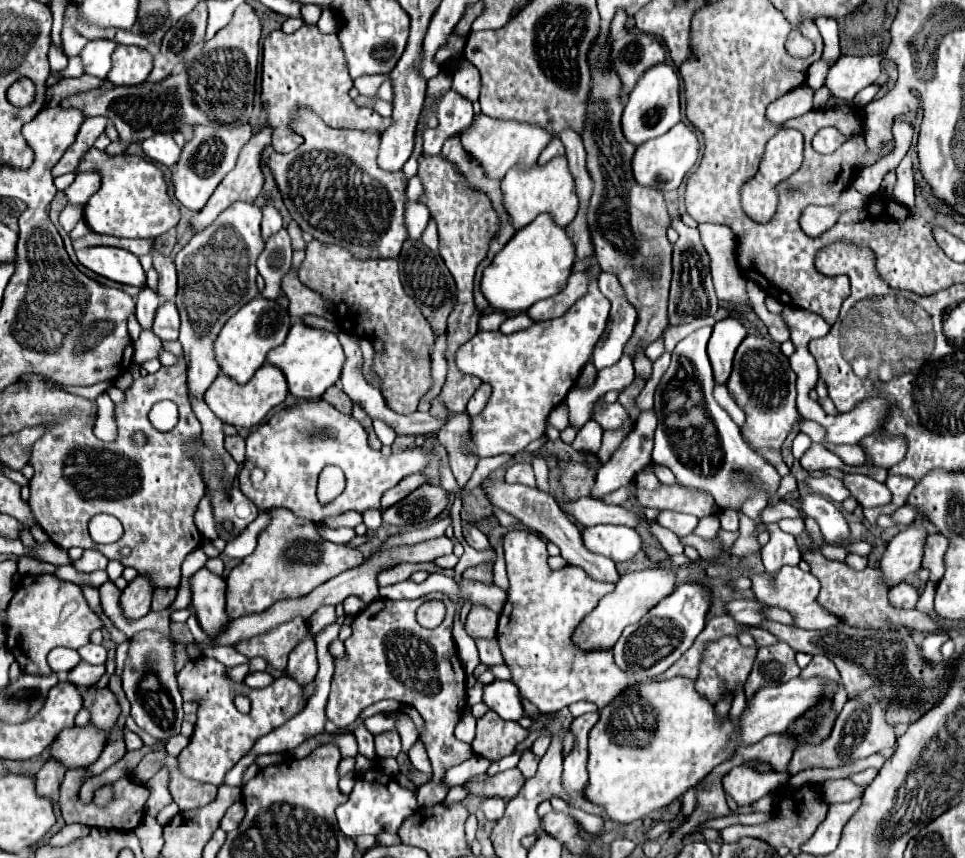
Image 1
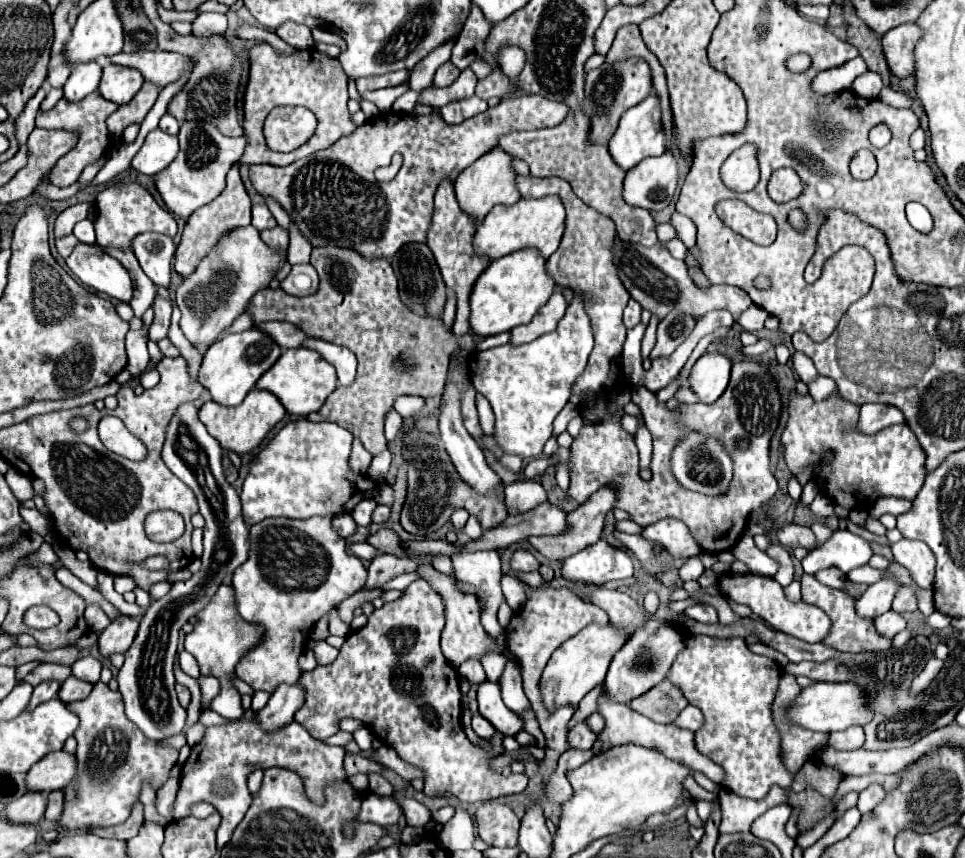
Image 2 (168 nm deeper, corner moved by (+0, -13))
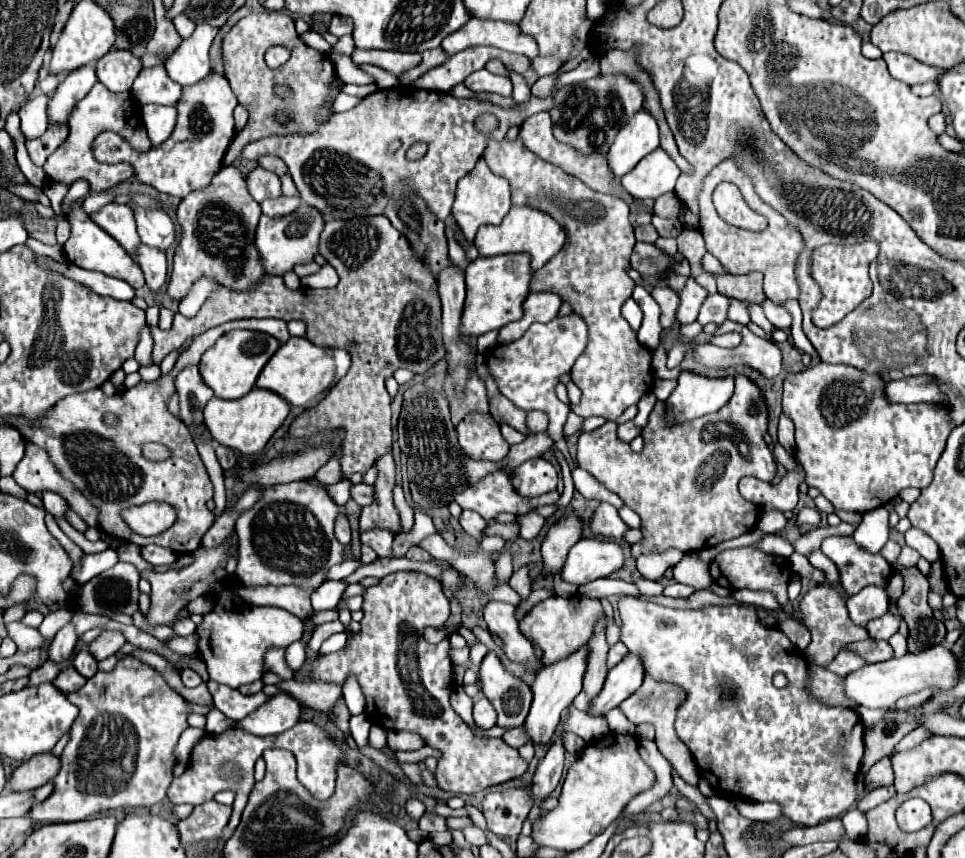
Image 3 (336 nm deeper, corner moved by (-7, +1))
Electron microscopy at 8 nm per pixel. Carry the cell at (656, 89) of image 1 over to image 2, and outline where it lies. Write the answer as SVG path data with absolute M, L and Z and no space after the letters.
M651 92L643 102L629 108L619 122L617 132L609 140L609 152L615 158L615 162L629 170L637 166L647 156L661 156L665 152L665 132L663 132L663 120L661 120L661 102L655 92Z

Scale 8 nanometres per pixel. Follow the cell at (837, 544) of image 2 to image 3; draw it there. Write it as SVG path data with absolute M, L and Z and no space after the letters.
M880 506L878 510L866 512L860 526L854 530L854 540L862 550L866 552L880 552L890 536L890 524L888 524L888 510Z

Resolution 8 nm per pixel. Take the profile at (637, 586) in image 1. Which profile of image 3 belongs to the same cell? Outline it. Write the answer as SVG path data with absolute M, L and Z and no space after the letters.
M582 646L582 650L576 650L574 654L570 654L570 658L564 658L554 666L542 666L538 670L536 680L532 684L532 692L534 692L532 708L524 722L524 730L534 744L546 746L554 738L562 710L566 710L566 706L570 706L572 700L578 696L578 690L582 690L582 674L586 672L586 650L588 646Z

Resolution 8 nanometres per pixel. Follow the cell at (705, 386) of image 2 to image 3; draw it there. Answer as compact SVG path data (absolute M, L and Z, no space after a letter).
M692 372L678 376L678 386L666 400L666 418L670 424L684 424L720 410L734 392L732 378L706 378Z

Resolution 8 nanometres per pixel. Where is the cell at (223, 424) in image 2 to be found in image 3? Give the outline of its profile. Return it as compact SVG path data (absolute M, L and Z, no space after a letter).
M254 388L250 394L246 394L246 398L240 398L234 402L212 398L204 408L204 424L210 436L218 444L238 450L244 456L250 456L250 454L260 452L268 444L270 436L282 426L288 412L290 412L290 404L286 400L278 398L274 392Z

